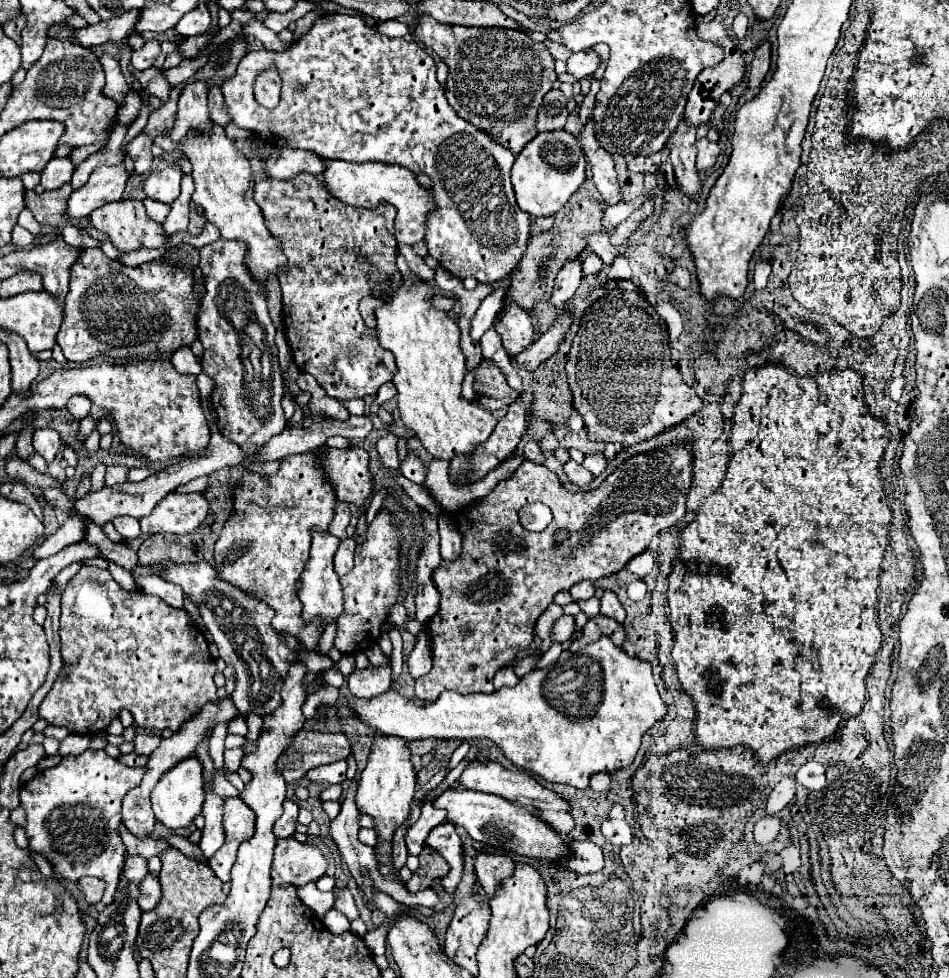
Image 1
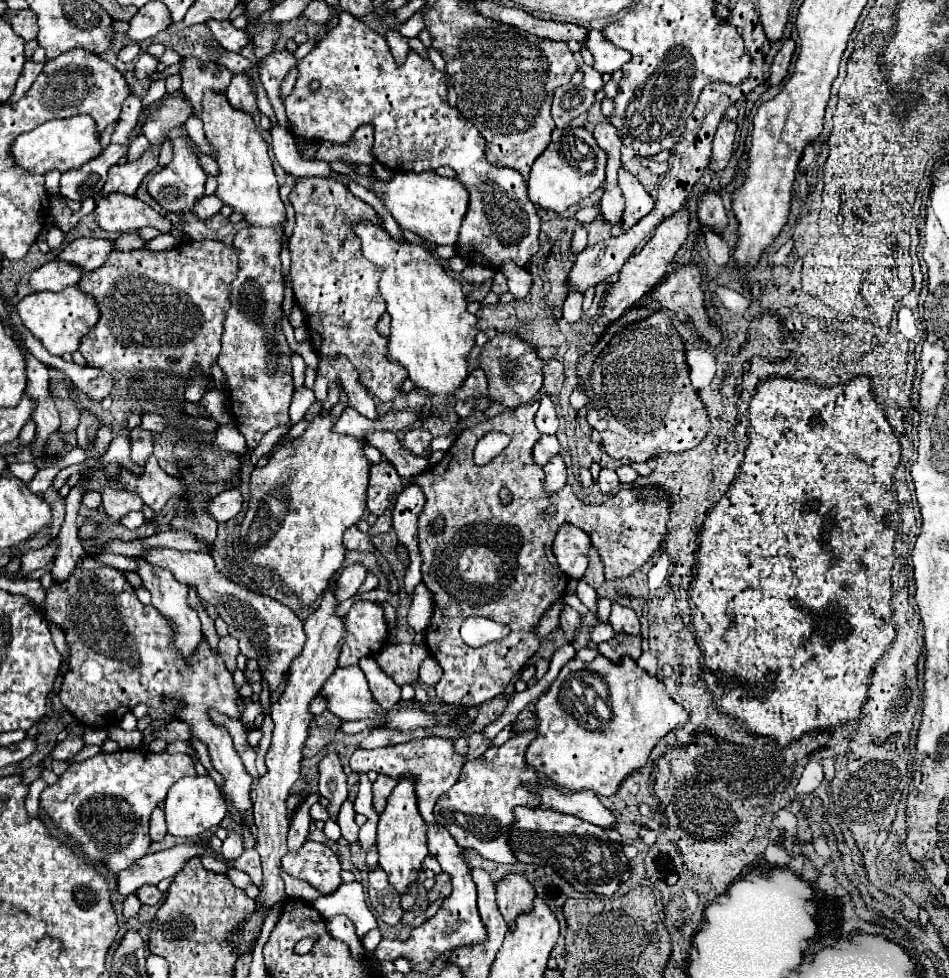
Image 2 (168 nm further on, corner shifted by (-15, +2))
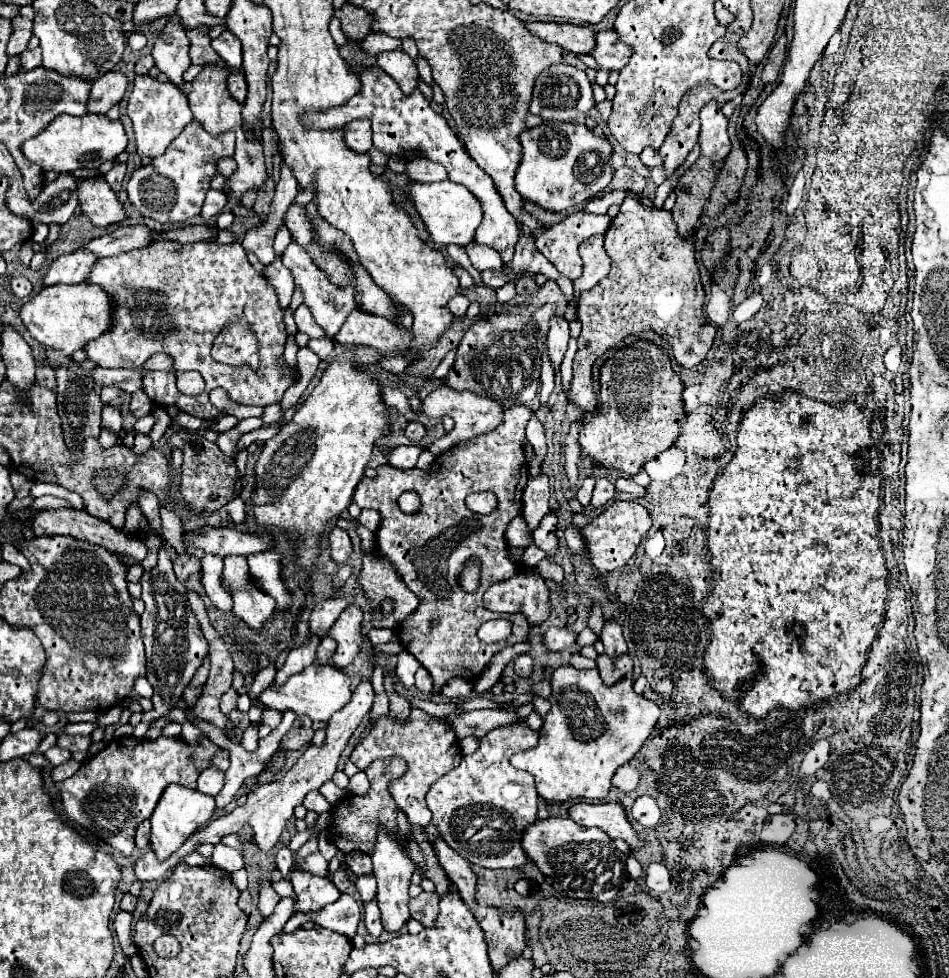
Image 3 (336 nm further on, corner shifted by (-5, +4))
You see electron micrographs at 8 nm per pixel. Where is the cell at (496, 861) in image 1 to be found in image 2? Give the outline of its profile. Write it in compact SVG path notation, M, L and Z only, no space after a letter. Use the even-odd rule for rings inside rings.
M508 874L496 886L496 896L498 896L498 910L504 916L508 930L516 926L516 918L522 912L532 910L532 902L536 898L532 884L522 874Z

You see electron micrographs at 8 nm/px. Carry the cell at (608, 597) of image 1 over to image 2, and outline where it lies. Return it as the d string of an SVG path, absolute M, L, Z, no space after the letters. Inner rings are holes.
M612 604L612 614L610 614L610 624L616 634L640 634L640 622L634 614L634 610L624 608L620 604Z

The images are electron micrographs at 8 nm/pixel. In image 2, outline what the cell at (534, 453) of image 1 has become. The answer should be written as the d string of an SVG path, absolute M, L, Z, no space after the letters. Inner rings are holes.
M554 456L546 466L544 466L544 492L548 496L556 494L564 484L566 484L566 466L560 456Z

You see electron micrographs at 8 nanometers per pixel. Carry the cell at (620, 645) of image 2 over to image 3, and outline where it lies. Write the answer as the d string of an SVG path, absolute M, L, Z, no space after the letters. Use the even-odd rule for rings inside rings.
M600 654L596 658L598 672L606 684L618 682L622 676L632 676L632 658L630 654L622 654L618 658L608 658L606 654Z

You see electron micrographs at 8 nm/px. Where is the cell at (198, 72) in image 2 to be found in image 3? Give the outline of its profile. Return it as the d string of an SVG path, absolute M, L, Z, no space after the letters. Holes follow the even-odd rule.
M170 14L170 22L168 26L160 32L156 44L154 44L154 60L160 72L164 72L170 82L180 88L182 92L186 92L186 82L184 82L184 72L192 66L190 56L188 56L188 46L190 40L186 38L186 30L180 24L178 16Z

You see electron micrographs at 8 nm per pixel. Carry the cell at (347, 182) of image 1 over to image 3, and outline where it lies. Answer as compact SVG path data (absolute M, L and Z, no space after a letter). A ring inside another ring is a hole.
M410 180L404 186L404 196L412 202L414 210L422 218L430 240L436 244L460 244L466 246L474 238L474 228L482 220L482 208L480 202L470 194L468 188L462 184L456 184L452 180L442 180L442 182L416 182Z

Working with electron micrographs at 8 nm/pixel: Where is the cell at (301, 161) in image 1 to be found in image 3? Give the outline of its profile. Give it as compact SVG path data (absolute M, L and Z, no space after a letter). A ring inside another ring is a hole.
M352 120L344 128L344 142L352 152L368 152L370 150L370 140L372 140L372 130L368 120Z

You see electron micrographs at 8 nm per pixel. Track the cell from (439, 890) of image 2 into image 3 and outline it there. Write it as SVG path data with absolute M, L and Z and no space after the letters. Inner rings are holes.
M422 892L418 898L412 898L408 902L412 918L422 922L424 926L434 926L434 920L438 916L438 900L440 896L436 892Z

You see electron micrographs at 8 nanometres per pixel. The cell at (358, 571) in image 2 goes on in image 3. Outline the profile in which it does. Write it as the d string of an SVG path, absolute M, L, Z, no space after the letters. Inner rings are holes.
M334 596L326 598L316 604L310 616L310 632L318 634L320 638L326 636L328 628L334 624L334 620L340 616L340 612L348 606L348 600L344 596Z

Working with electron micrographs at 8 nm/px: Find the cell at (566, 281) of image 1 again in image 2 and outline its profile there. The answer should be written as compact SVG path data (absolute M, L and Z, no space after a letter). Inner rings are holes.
M576 292L568 294L564 302L564 320L568 324L576 324L580 320L580 312L582 312L582 296Z

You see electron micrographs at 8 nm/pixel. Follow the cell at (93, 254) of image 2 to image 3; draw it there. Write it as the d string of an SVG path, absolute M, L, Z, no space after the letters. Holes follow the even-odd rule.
M134 224L134 226L120 226L112 234L86 242L82 248L90 250L98 258L104 258L104 256L116 256L128 250L134 250L134 248L146 248L150 246L150 242L152 242L152 230L140 224Z

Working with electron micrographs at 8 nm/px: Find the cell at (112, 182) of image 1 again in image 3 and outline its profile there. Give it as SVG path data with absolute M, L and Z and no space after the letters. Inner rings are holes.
M140 74L134 80L134 90L128 98L128 116L134 124L134 138L136 138L136 152L140 158L156 158L160 156L170 140L182 132L182 128L192 122L192 112L186 100L186 94L174 88L174 84L162 84L154 80L150 74Z

